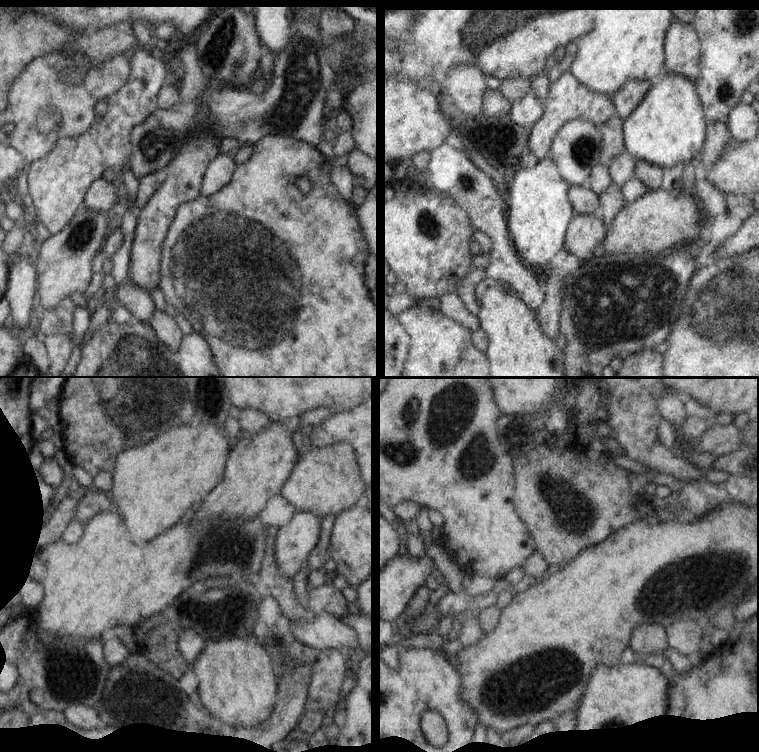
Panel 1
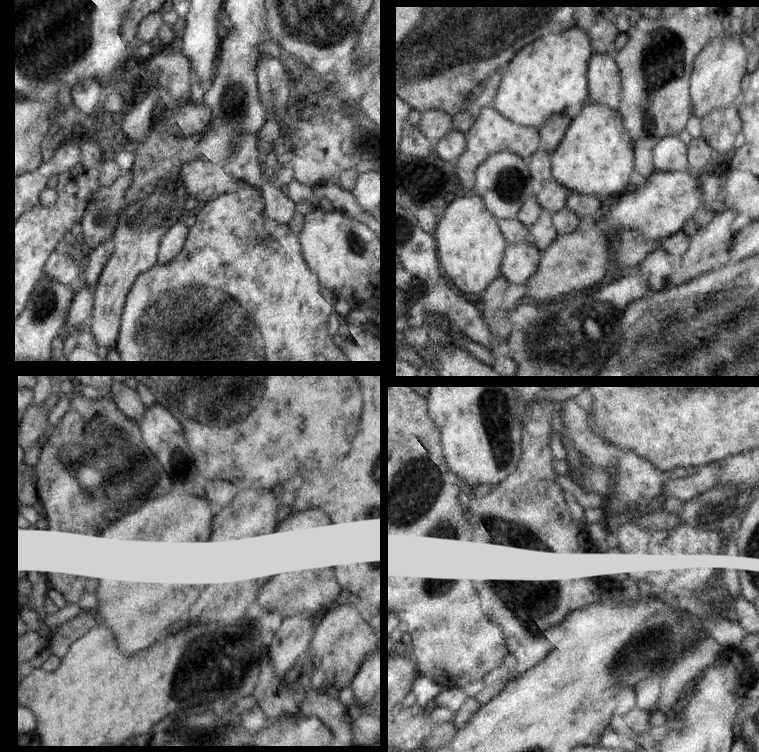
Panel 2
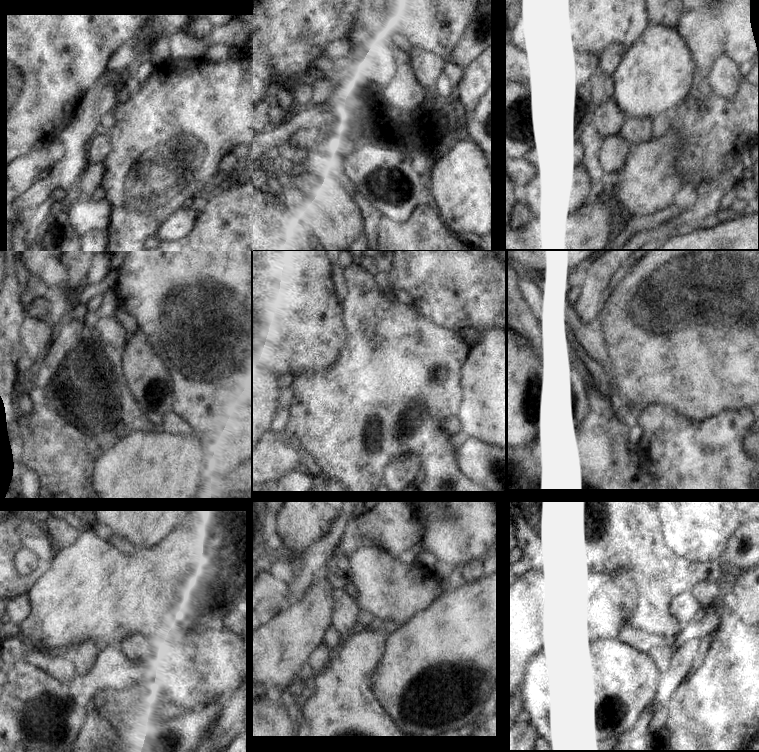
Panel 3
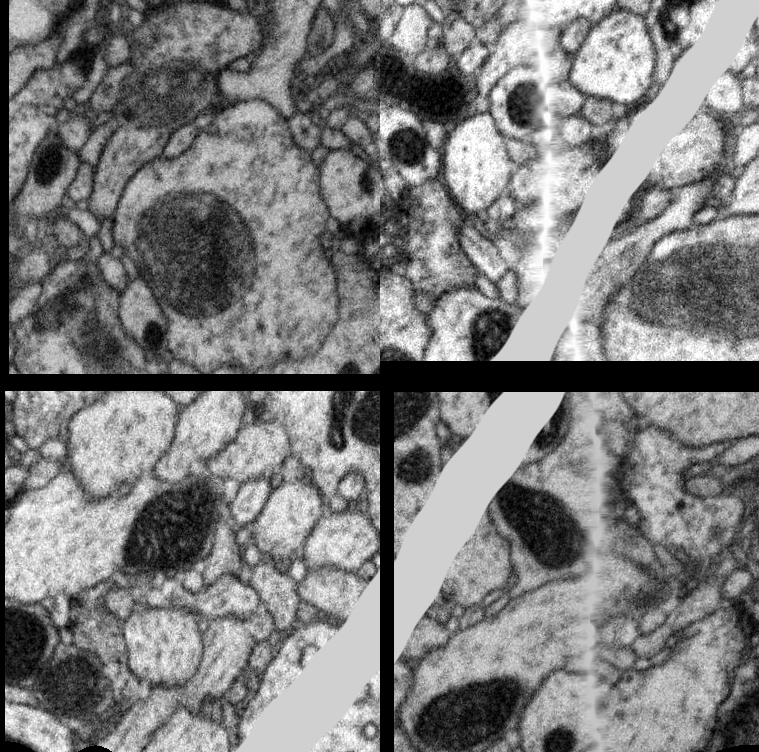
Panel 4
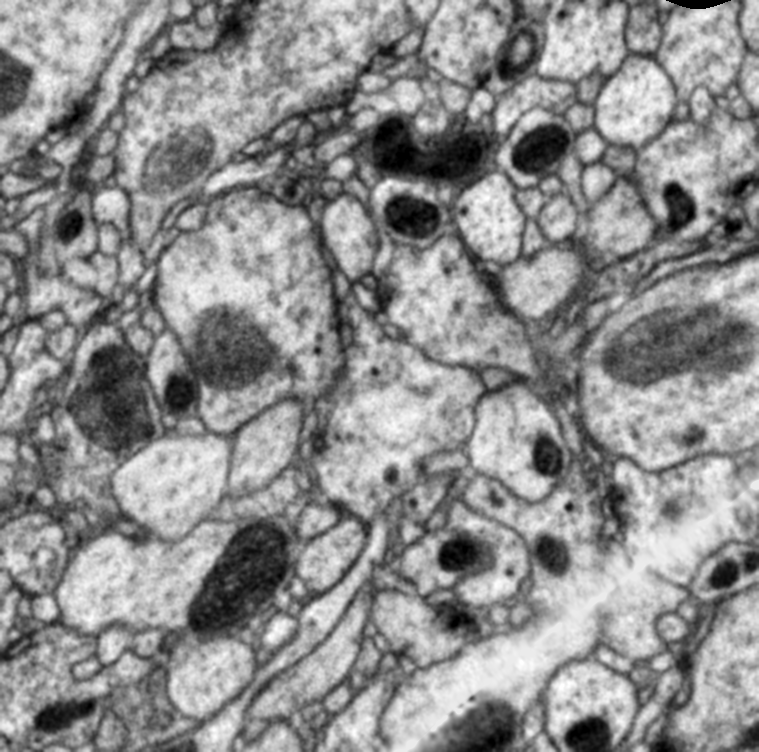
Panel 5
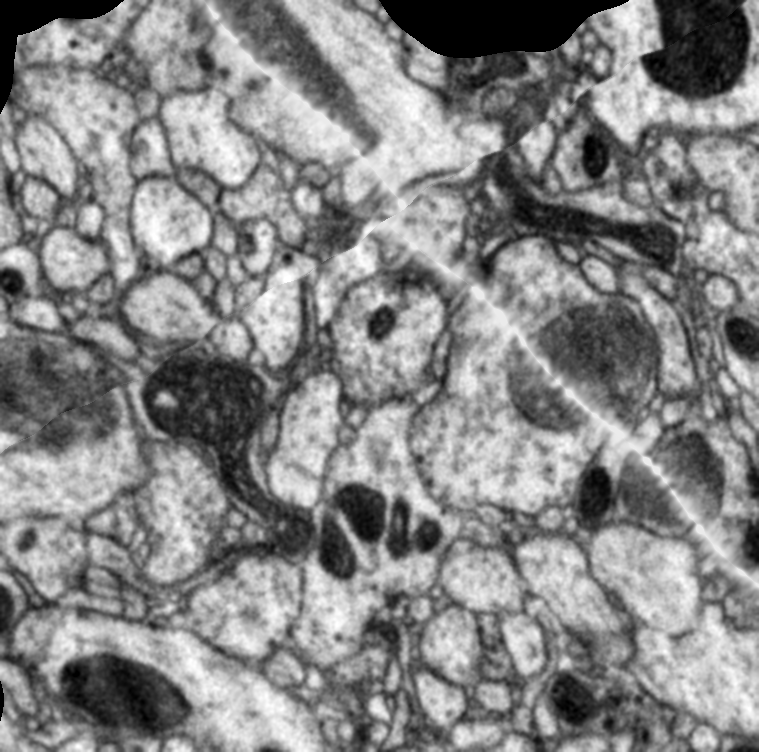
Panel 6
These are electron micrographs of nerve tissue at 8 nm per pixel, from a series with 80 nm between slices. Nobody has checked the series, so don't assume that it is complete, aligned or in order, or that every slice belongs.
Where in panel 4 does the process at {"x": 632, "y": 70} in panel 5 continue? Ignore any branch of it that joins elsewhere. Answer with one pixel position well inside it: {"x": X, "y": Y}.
{"x": 617, "y": 62}

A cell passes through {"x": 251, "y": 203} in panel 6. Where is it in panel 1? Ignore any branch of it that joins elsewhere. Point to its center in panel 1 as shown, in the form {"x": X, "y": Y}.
{"x": 568, "y": 100}

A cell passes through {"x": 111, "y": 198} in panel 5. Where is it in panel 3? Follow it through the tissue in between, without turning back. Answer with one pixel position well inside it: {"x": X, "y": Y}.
{"x": 86, "y": 215}

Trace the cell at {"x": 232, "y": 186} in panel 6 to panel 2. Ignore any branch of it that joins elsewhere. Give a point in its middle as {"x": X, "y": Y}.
{"x": 551, "y": 79}

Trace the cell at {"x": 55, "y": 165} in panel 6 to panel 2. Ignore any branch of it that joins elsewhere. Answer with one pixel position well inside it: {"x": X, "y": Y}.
{"x": 720, "y": 72}

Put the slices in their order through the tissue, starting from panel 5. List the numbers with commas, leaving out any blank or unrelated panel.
5, 3, 4, 2, 1, 6

